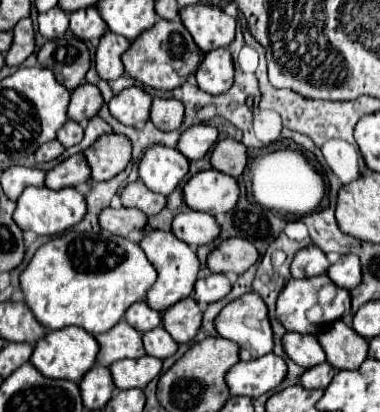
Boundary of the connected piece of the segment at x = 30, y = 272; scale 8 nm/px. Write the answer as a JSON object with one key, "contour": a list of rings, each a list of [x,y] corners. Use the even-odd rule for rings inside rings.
{"contour":[[[66,231],[34,253],[20,275],[20,287],[26,295],[26,305],[46,329],[80,325],[88,333],[98,335],[110,331],[132,303],[142,301],[156,277],[154,265],[150,265],[138,243],[106,231]]]}

